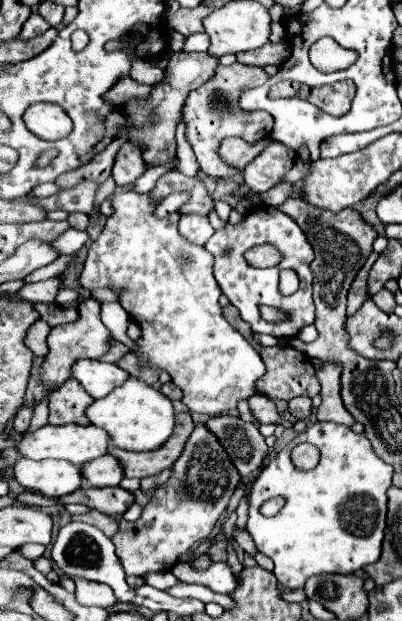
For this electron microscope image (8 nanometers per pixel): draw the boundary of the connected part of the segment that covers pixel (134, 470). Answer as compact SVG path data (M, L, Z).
M179 413L175 417L175 431L169 437L167 445L163 445L163 449L157 449L155 453L133 453L133 451L123 451L123 449L111 447L109 453L119 457L125 477L137 477L137 479L151 477L151 475L161 473L163 469L169 469L179 459L193 427L195 427L195 423L193 423L191 415Z

